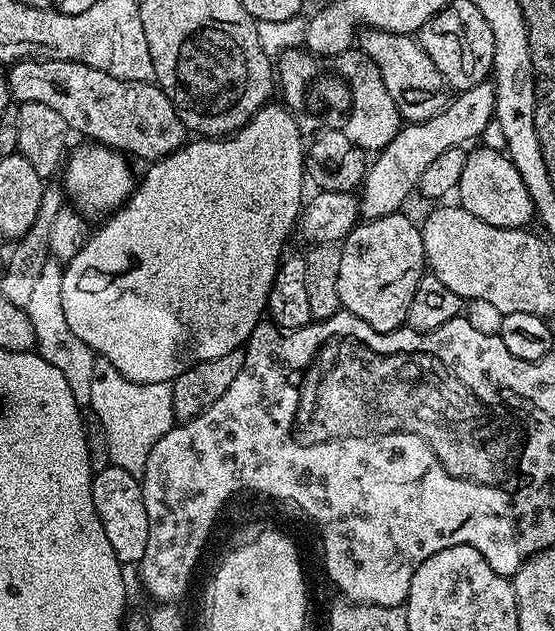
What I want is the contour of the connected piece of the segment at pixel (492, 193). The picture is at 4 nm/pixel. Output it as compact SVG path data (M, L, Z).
M500 147L498 148L466 151L463 175L459 178L459 186L455 193L456 199L460 207L475 214L475 218L483 218L483 222L491 226L525 228L528 220L534 219L535 216L533 199L513 161Z

